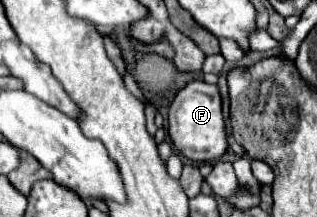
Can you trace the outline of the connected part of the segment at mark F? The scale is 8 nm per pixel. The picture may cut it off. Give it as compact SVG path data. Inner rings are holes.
M194 80L178 90L168 110L168 136L184 158L192 162L216 162L226 152L226 126L218 86Z

